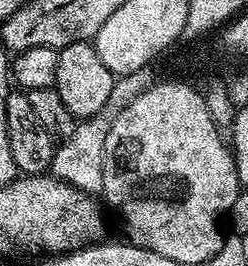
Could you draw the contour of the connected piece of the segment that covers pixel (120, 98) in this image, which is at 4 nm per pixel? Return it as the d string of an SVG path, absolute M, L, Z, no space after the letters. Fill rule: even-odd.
M123 75L116 80L113 91L109 91L109 99L105 99L105 107L97 114L80 120L73 135L66 138L57 148L51 171L61 181L69 182L87 193L97 195L104 187L104 147L109 131L115 119L124 107L131 102L131 98L141 92L141 85L130 76Z

